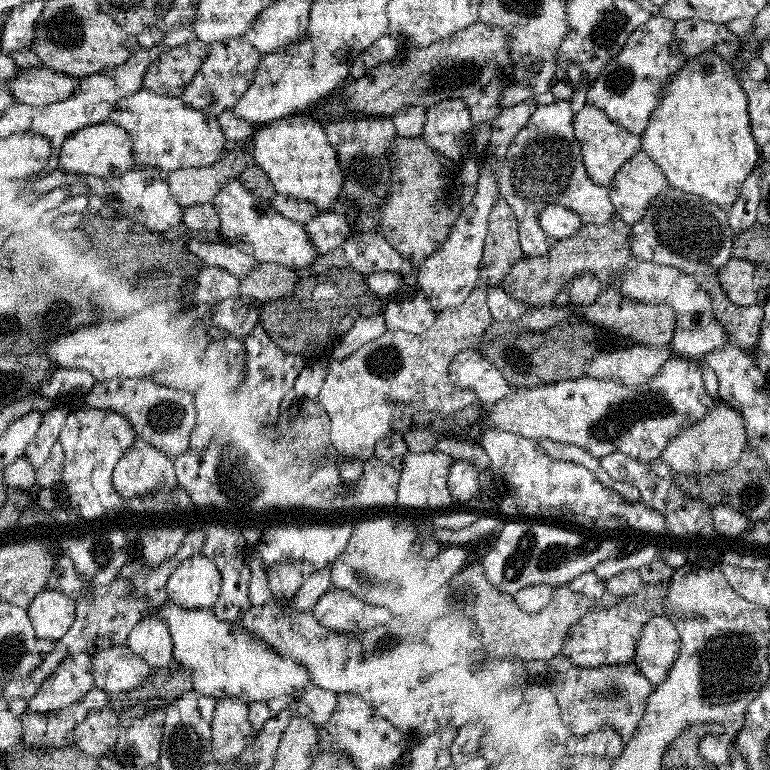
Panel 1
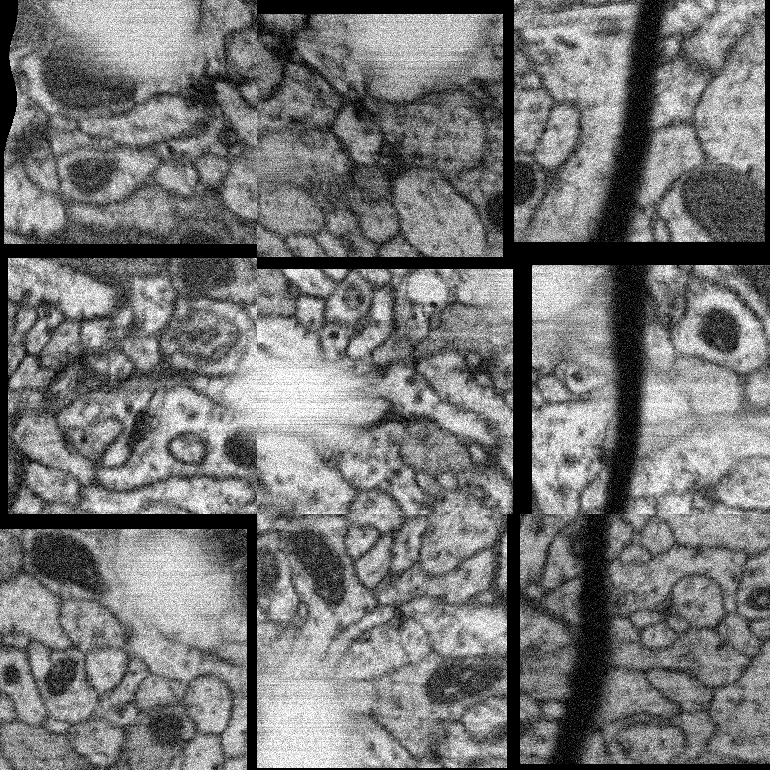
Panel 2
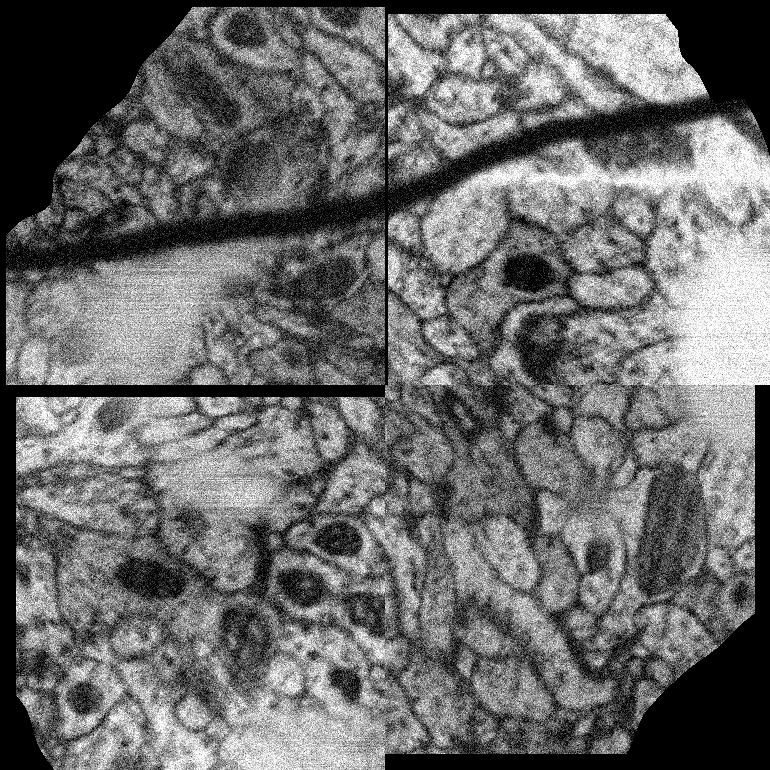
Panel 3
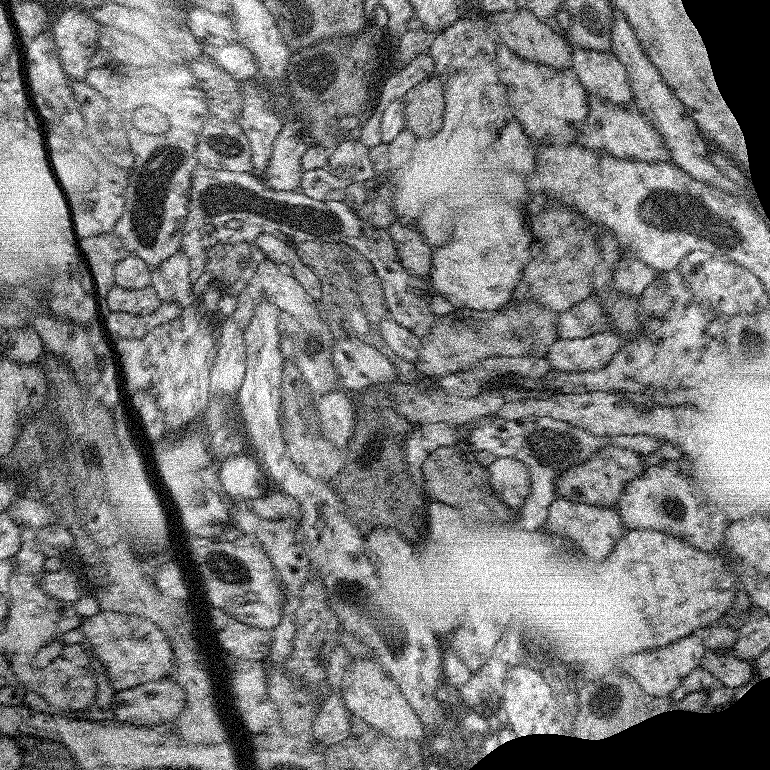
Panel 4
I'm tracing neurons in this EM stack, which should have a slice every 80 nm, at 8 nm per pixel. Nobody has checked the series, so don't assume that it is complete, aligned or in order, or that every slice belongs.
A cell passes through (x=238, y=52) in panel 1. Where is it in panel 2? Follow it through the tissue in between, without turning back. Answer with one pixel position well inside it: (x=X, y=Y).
(x=310, y=100)

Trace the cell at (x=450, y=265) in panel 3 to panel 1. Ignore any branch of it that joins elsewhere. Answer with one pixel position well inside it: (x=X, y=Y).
(x=295, y=152)

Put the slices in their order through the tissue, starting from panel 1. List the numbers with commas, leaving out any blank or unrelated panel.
1, 4, 3, 2

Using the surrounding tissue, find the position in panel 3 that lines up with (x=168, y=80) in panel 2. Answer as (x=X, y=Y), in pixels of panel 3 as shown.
(x=379, y=49)

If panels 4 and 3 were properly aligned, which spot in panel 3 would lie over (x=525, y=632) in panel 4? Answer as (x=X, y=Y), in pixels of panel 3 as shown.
(x=642, y=570)

